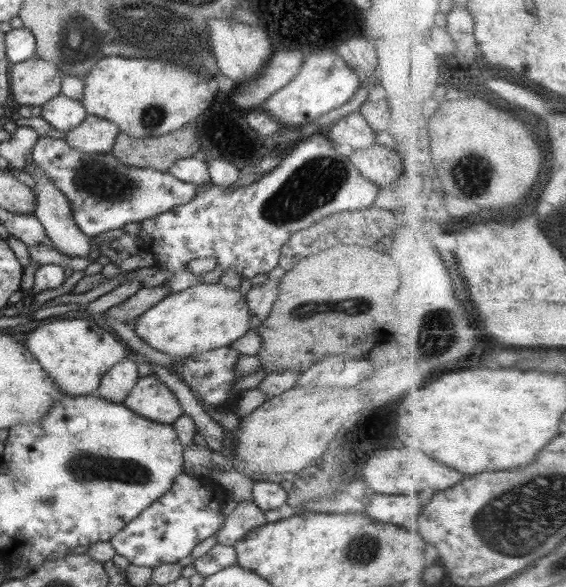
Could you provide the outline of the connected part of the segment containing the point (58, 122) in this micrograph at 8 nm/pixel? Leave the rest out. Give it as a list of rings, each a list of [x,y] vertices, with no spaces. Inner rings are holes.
[[[58,94],[46,102],[41,110],[41,118],[59,131],[68,131],[79,126],[87,115],[87,110],[80,100],[67,98],[63,94]]]

